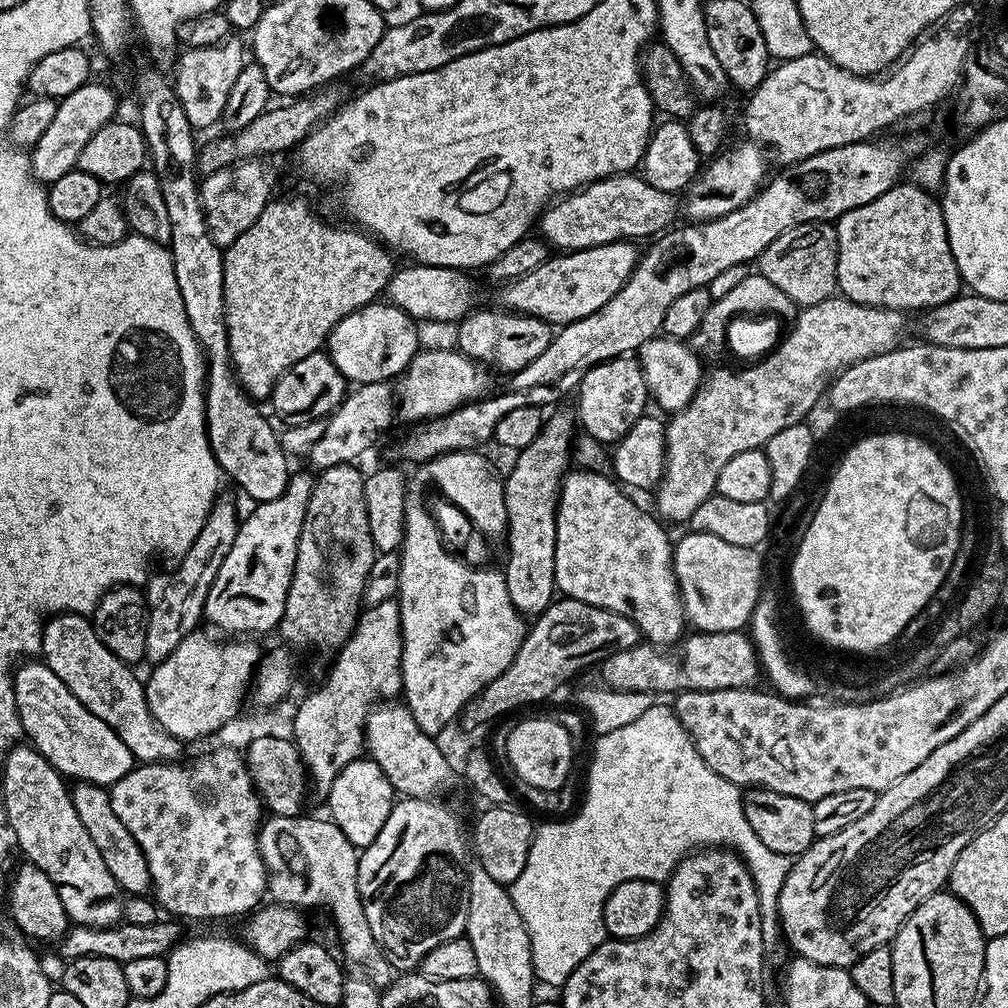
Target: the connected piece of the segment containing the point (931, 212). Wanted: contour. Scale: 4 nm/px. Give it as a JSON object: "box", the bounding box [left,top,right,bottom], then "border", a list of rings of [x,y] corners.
{"box":[834,182,962,314],"border":[[[901,182],[895,188],[886,190],[886,194],[874,198],[874,202],[866,202],[866,206],[858,206],[842,214],[835,221],[834,227],[838,250],[836,286],[855,304],[865,304],[871,308],[893,308],[908,314],[911,308],[937,308],[961,295],[962,281],[958,262],[954,262],[954,254],[950,250],[944,210],[939,199],[929,189],[915,182]]]}

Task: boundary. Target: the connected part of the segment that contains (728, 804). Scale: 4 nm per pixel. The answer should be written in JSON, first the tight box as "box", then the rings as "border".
{"box":[510,702,793,986],"border":[[[653,702],[650,708],[643,711],[634,722],[629,722],[626,726],[619,727],[618,730],[613,730],[605,736],[597,735],[594,741],[596,741],[596,749],[592,752],[592,765],[588,768],[588,793],[584,796],[584,805],[581,806],[580,813],[577,816],[570,817],[569,820],[560,820],[557,824],[544,824],[541,828],[539,825],[533,831],[530,854],[526,854],[526,866],[522,866],[522,872],[518,874],[518,878],[514,883],[510,885],[514,906],[530,934],[532,968],[536,972],[537,981],[541,985],[544,983],[562,986],[568,981],[570,974],[574,974],[577,966],[593,950],[604,944],[606,939],[604,903],[608,900],[608,895],[610,895],[614,886],[631,880],[667,881],[673,870],[676,869],[676,865],[685,856],[689,855],[693,850],[700,850],[705,846],[723,846],[738,853],[754,878],[754,886],[758,894],[758,906],[760,907],[760,925],[766,930],[775,929],[778,924],[777,908],[778,898],[782,894],[782,882],[786,882],[788,871],[792,869],[793,861],[786,854],[778,854],[774,850],[770,850],[770,846],[766,846],[759,840],[758,834],[754,834],[754,830],[750,830],[750,822],[746,822],[746,814],[744,813],[741,789],[737,785],[731,784],[726,778],[714,774],[714,770],[710,770],[710,766],[706,766],[706,762],[702,762],[702,754],[698,754],[694,742],[686,734],[686,730],[682,726],[682,722],[676,717],[675,711],[669,705],[667,708],[666,705],[660,704],[660,702]]]}

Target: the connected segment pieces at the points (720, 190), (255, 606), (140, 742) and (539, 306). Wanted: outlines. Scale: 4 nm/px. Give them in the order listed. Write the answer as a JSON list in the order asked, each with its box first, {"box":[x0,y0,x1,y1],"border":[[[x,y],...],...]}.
[{"box":[682,142,768,221],"border":[[[755,142],[743,143],[711,157],[701,167],[696,179],[688,185],[682,196],[682,212],[683,215],[684,212],[688,215],[689,221],[717,220],[719,216],[730,214],[750,202],[760,191],[766,180],[764,171],[768,168],[767,162],[764,161],[765,149]]]},{"box":[206,475,313,638],"border":[[[293,475],[281,496],[259,501],[253,507],[256,509],[241,519],[234,546],[230,546],[230,554],[226,554],[226,562],[222,562],[222,570],[218,570],[218,578],[214,578],[206,598],[207,623],[236,638],[256,638],[259,632],[275,633],[279,629],[313,483],[311,475]]]},{"box":[40,612,185,762],"border":[[[61,612],[53,616],[44,625],[40,656],[62,682],[126,746],[132,751],[133,757],[140,762],[176,762],[181,759],[185,745],[174,738],[154,718],[150,706],[144,697],[144,684],[131,672],[129,665],[116,657],[106,646],[102,646],[102,638],[94,630],[91,619],[73,612]]]},{"box":[499,240,638,326],"border":[[[615,240],[609,244],[583,248],[577,252],[549,255],[548,259],[542,262],[542,266],[530,270],[530,274],[519,276],[516,280],[499,285],[499,307],[509,312],[522,312],[525,316],[533,316],[553,326],[563,326],[578,318],[586,318],[590,314],[594,314],[594,310],[602,310],[602,306],[606,306],[606,302],[610,302],[610,298],[614,298],[614,294],[618,294],[618,290],[622,290],[622,286],[636,268],[638,259],[636,246],[631,240]]]}]

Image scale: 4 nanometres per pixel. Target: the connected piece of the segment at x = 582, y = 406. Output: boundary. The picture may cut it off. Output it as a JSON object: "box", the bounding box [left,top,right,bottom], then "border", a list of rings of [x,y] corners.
{"box":[574,355,650,446],"border":[[[631,355],[617,356],[614,360],[594,366],[582,378],[574,396],[575,400],[579,427],[601,444],[614,446],[628,433],[630,426],[638,422],[638,418],[646,415],[647,408],[644,407],[650,404],[648,387],[639,359]]]}

